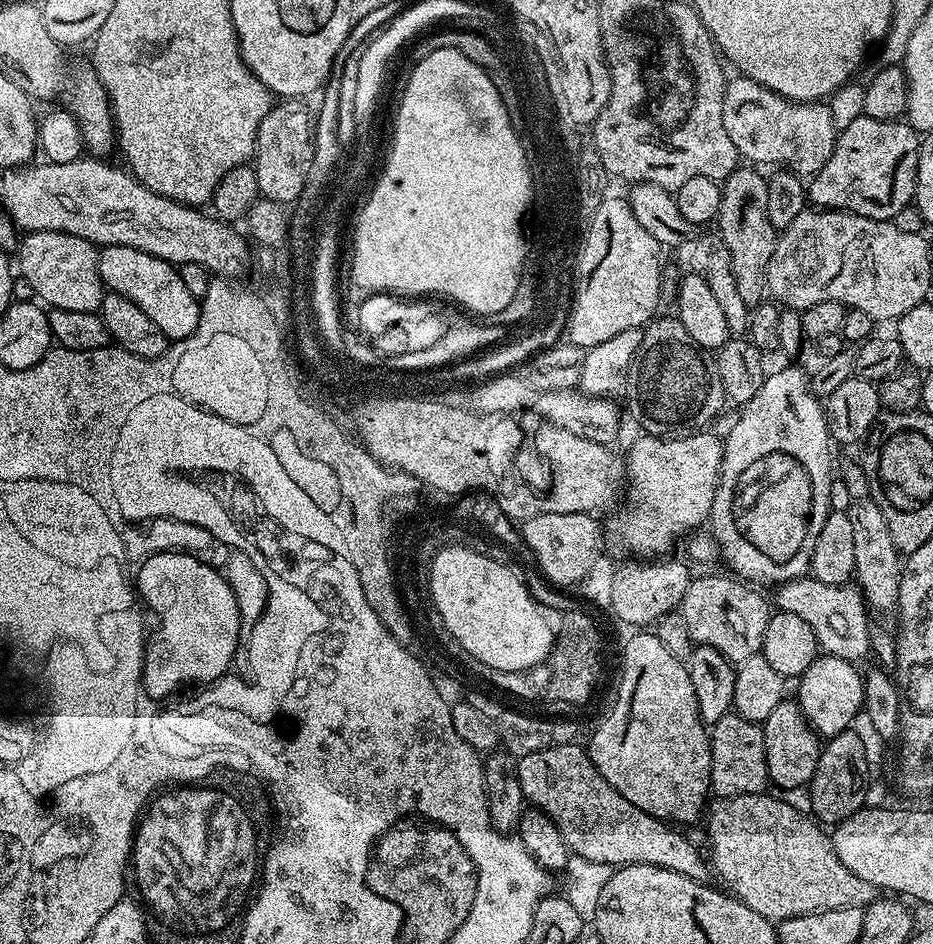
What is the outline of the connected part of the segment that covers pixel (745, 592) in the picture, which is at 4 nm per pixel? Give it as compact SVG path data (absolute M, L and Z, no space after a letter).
M728 576L689 579L678 611L682 618L686 618L686 630L690 630L693 645L710 646L737 665L760 652L768 625L770 604L768 608L767 602L756 593L759 591L751 583Z

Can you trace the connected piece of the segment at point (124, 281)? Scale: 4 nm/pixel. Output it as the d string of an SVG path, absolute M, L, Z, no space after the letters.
M130 246L101 247L99 253L100 277L108 292L122 294L122 298L130 298L134 306L142 306L143 312L162 329L169 341L185 340L196 332L200 300L186 290L186 282L182 282L177 265L167 264L162 258L154 258L154 254Z

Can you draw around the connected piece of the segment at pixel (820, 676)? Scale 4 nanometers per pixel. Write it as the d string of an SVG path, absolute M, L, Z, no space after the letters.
M820 654L798 678L798 703L817 736L831 738L840 732L847 732L855 725L852 723L856 715L861 715L864 706L864 676L856 668L859 667L851 660Z

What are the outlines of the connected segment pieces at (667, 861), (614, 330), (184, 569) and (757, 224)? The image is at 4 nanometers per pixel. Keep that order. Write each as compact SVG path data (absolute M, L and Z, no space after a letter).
M581 745L550 746L549 749L538 750L534 754L526 754L516 765L518 782L521 784L525 801L531 807L545 812L562 830L562 838L568 843L569 853L575 854L581 861L589 860L592 864L649 864L666 870L674 870L678 874L686 874L686 878L707 881L710 876L710 864L704 856L677 830L671 823L646 814L646 810L638 810L634 802L626 802L606 778L594 766L592 757Z
M604 198L592 216L592 220L587 224L587 231L584 234L584 242L581 248L583 263L579 264L579 289L574 294L574 314L572 324L566 329L566 336L571 343L582 346L587 350L598 346L598 342L606 342L609 338L614 338L614 334L622 334L622 330L643 329L644 325L657 315L658 309L656 307L660 304L660 252L662 252L662 245L654 238L650 238L647 230L638 223L638 218L634 218L634 210L628 205L627 199L610 200L610 198Z
M167 550L146 559L137 569L134 584L141 598L158 618L156 630L145 641L143 695L156 702L174 693L186 682L210 682L218 679L231 664L242 640L242 621L239 604L225 575L200 561L197 555L187 551Z
M748 166L739 167L723 181L722 202L716 219L718 235L730 252L738 294L750 310L765 299L769 262L777 238L767 213L767 179L754 170L758 171Z

